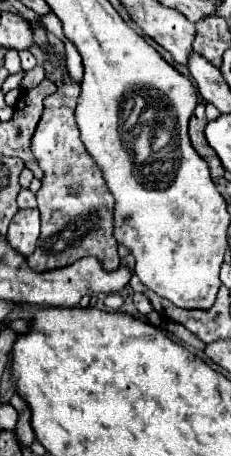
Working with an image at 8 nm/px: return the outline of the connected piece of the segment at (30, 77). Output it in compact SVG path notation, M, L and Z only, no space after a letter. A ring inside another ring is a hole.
M37 65L35 68L28 72L24 72L24 78L20 82L20 88L22 90L30 90L30 88L36 88L36 86L45 78L45 70L43 67Z

